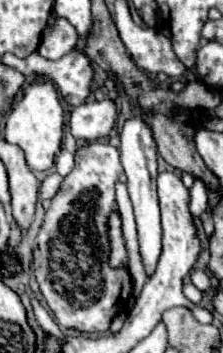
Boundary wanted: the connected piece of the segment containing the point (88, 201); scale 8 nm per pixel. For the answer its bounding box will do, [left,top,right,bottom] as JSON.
[33,143,133,333]

